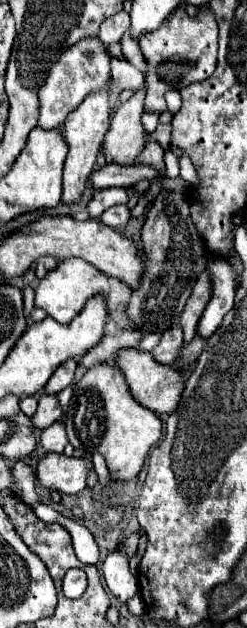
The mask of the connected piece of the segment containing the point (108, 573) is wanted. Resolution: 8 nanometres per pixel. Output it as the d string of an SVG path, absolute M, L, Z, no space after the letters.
M114 551L106 557L102 565L106 585L120 603L126 603L138 593L138 583L136 583L136 577L130 573L128 563L130 563L130 557L126 553Z

